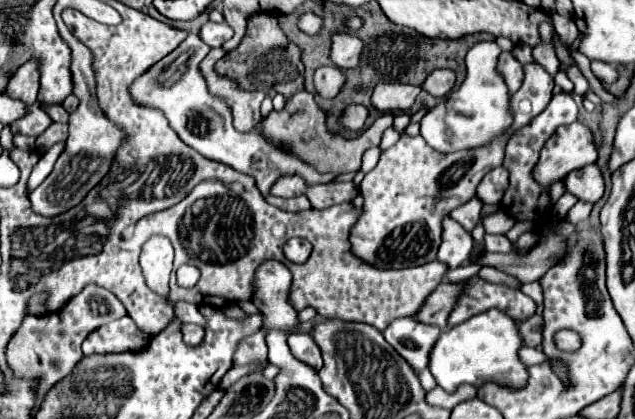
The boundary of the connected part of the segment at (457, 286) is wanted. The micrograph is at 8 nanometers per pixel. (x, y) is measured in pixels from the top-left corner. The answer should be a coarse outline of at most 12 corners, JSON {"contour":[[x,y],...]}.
{"contour":[[443,281],[415,315],[423,323],[449,329],[447,317],[465,281]]}

